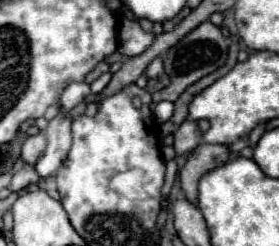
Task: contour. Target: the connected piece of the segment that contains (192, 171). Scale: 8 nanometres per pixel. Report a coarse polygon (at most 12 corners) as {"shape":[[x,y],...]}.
{"shape":[[224,144],[196,146],[180,170],[188,200],[198,198],[198,180],[230,156]]}

